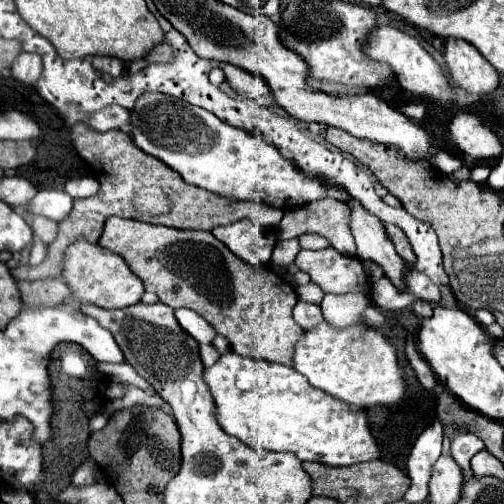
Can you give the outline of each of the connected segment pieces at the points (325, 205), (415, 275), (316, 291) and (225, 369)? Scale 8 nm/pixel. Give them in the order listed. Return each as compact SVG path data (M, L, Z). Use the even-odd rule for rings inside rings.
M323 198L315 200L307 206L299 206L293 210L287 210L283 220L279 222L279 240L289 240L297 238L301 234L323 234L327 240L331 240L331 246L339 250L345 256L355 256L355 240L349 230L349 208L345 202L333 200L333 198Z
M411 270L409 278L407 278L407 288L409 288L409 292L415 294L415 298L421 298L421 300L427 300L433 304L439 304L439 300L441 300L439 288L419 270Z
M313 282L308 283L307 285L298 286L296 288L298 298L305 302L310 303L321 303L324 296L324 292Z
M227 352L211 368L205 368L203 380L209 386L209 392L213 396L215 418L219 426L227 434L239 438L251 448L281 450L281 452L285 450L285 452L293 452L299 460L323 462L327 466L351 466L357 462L379 459L381 456L381 451L374 437L371 436L367 416L361 408L335 400L331 394L311 386L303 374L295 372L289 366Z

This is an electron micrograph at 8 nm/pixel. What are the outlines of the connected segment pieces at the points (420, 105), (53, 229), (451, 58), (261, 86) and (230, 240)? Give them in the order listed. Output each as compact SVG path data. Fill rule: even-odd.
M407 102L407 104L401 106L401 112L405 116L421 122L425 118L425 114L427 114L427 106L425 106L425 102Z
M35 216L35 220L33 220L33 234L45 246L49 246L55 240L55 236L57 236L57 224L55 224L55 220L47 220L45 216Z
M447 38L445 62L459 88L473 96L493 94L499 88L499 72L483 60L479 50L465 40Z
M221 64L221 68L223 68L225 76L227 76L227 82L241 96L259 100L261 96L269 94L269 84L265 84L265 80L261 76L255 76L253 72L247 72L247 70L241 70L241 68L233 66L233 64L225 64L225 66Z
M239 220L227 226L217 226L211 230L217 240L229 246L229 250L241 260L253 266L265 266L271 260L275 246L275 232L251 224L251 220Z

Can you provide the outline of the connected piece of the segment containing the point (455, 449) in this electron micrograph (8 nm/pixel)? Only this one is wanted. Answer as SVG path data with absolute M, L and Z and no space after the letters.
M459 432L451 440L451 456L459 466L469 466L473 454L477 454L483 448L485 448L483 440L471 432Z

